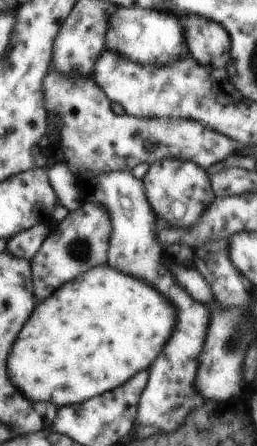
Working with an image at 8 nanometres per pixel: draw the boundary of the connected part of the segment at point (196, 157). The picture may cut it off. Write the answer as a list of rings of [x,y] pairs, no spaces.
[[[48,71],[44,79],[44,107],[47,115],[58,113],[58,135],[66,165],[74,171],[82,185],[90,177],[109,171],[132,171],[140,163],[156,163],[162,159],[190,159],[202,169],[236,154],[238,141],[222,135],[192,119],[138,119],[112,113],[108,97],[92,79],[58,77]]]

